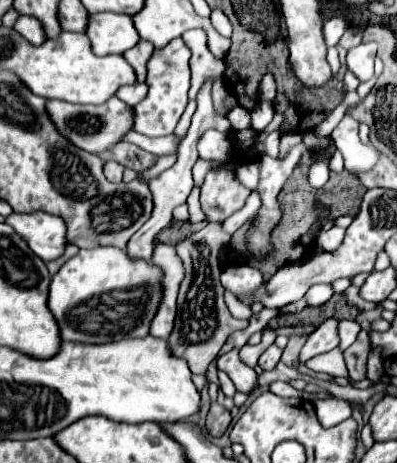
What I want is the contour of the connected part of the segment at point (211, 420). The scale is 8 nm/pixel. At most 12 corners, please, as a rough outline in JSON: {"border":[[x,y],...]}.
{"border":[[208,385],[211,408],[205,428],[221,437],[232,421],[230,411],[215,405],[219,386]]}

